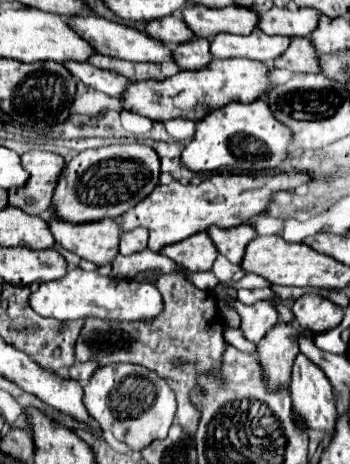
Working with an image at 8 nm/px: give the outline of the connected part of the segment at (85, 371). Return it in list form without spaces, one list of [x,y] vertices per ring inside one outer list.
[[[76,362],[76,364],[68,370],[68,374],[70,374],[70,378],[74,378],[74,380],[80,382],[82,386],[86,386],[86,384],[88,384],[88,378],[90,378],[92,372],[94,372],[94,368],[96,368],[96,362]]]

